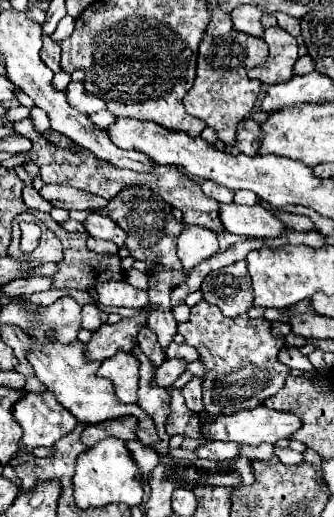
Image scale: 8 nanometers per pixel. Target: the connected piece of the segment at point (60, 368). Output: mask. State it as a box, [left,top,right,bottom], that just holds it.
[28,337,156,445]

